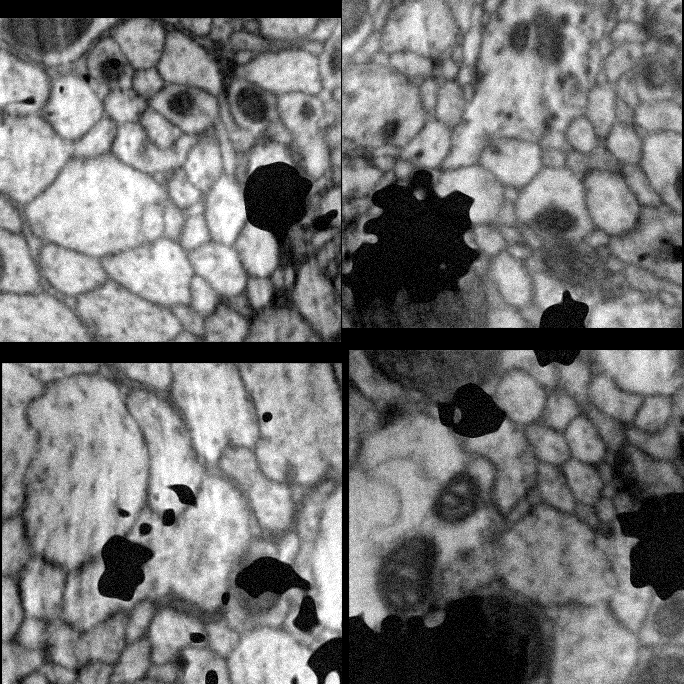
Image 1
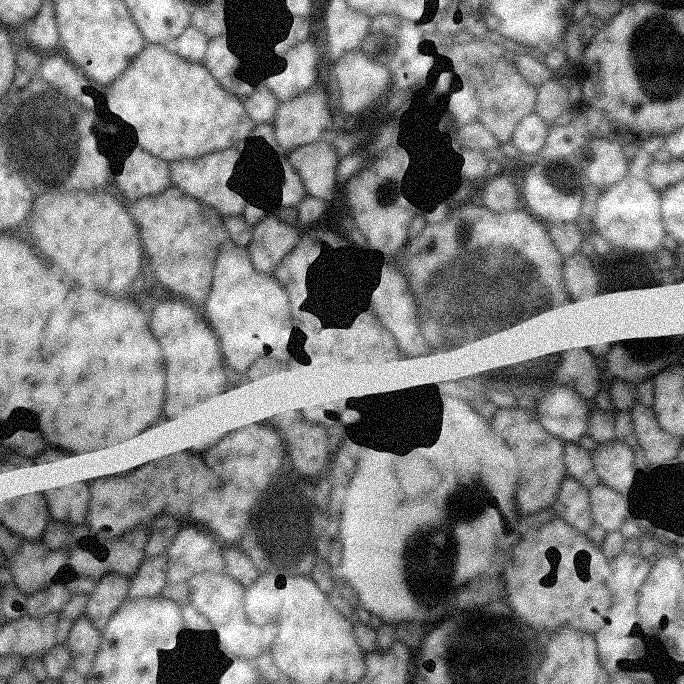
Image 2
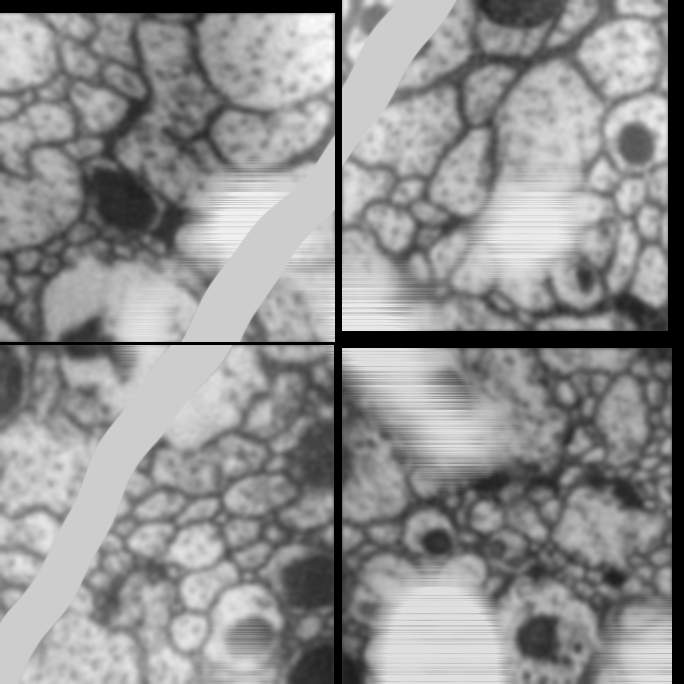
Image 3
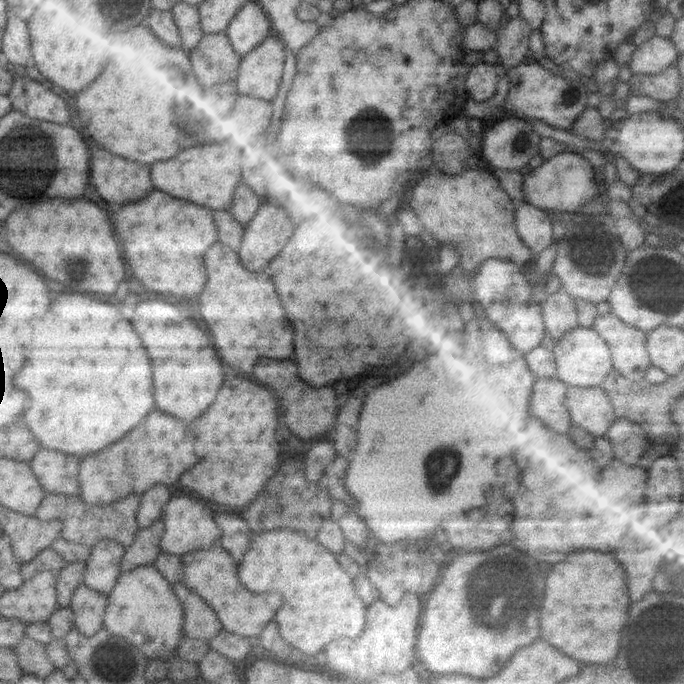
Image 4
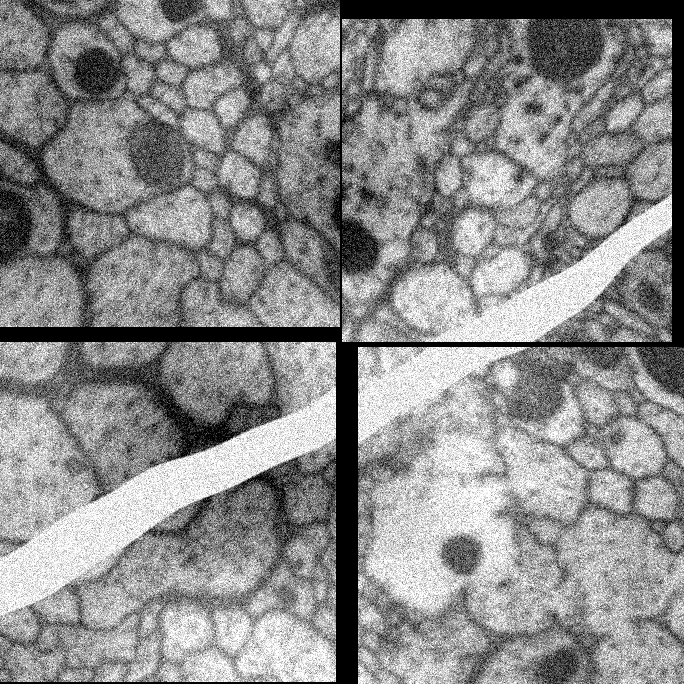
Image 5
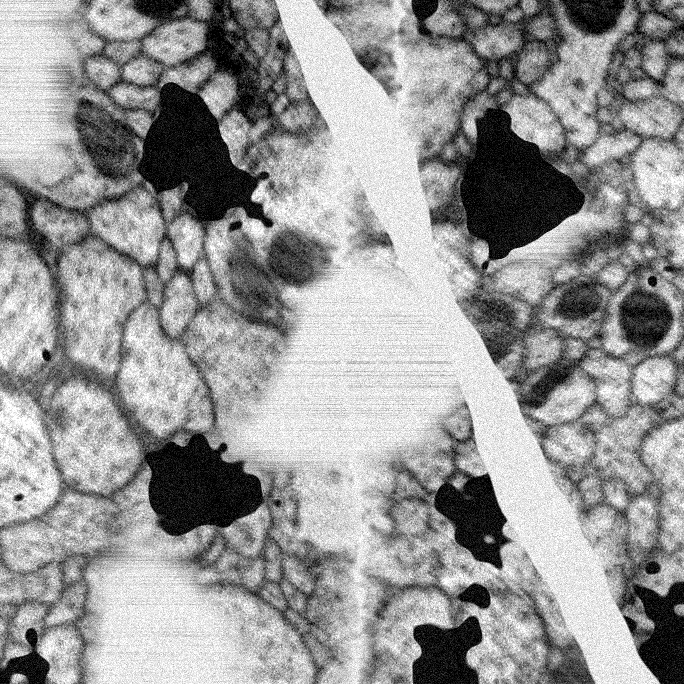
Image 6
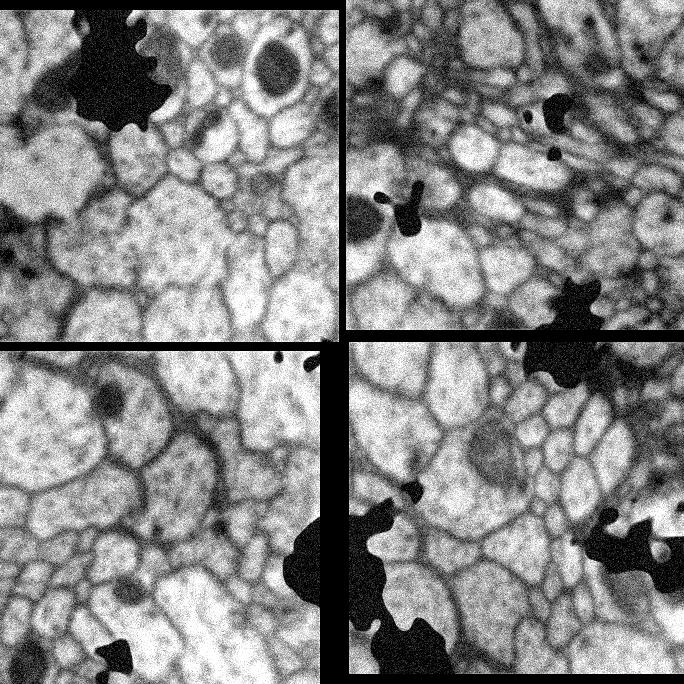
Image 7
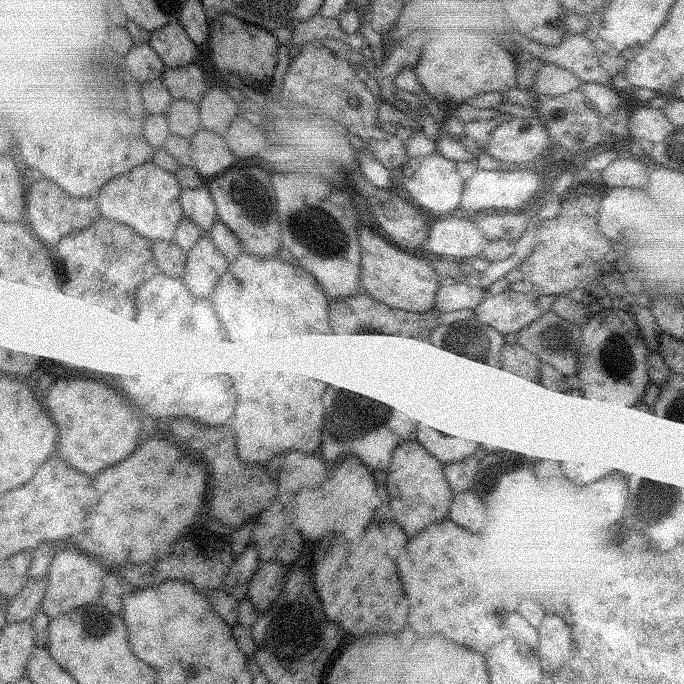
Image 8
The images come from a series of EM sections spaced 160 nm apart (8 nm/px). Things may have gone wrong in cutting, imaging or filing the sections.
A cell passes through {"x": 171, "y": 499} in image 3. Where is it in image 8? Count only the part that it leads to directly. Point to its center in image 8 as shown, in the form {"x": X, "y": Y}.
{"x": 469, "y": 511}

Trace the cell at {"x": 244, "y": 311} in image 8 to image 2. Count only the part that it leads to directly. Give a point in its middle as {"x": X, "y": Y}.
{"x": 339, "y": 339}

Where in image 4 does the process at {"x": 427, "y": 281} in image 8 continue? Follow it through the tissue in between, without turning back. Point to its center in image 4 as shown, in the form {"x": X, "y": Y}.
{"x": 471, "y": 211}

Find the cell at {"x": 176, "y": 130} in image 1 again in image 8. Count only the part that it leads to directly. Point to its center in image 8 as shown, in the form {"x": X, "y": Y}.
{"x": 186, "y": 85}

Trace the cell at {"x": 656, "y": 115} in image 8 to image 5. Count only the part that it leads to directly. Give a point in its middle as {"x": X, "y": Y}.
{"x": 660, "y": 121}

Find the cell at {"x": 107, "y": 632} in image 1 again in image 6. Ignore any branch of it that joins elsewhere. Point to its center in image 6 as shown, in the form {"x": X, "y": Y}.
{"x": 1, "y": 585}

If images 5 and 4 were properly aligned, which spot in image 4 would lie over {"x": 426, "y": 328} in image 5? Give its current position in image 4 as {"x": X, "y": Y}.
{"x": 447, "y": 230}

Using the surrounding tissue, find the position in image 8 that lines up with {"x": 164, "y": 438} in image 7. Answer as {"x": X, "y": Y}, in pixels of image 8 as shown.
{"x": 137, "y": 453}

